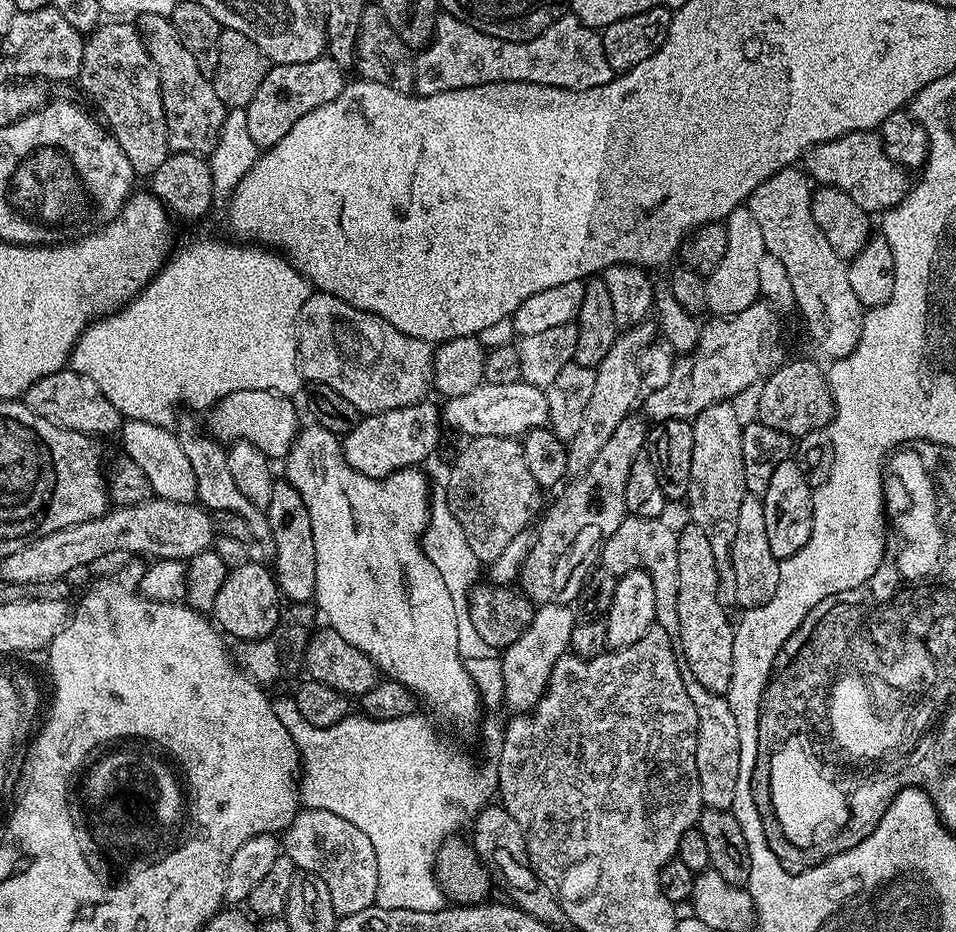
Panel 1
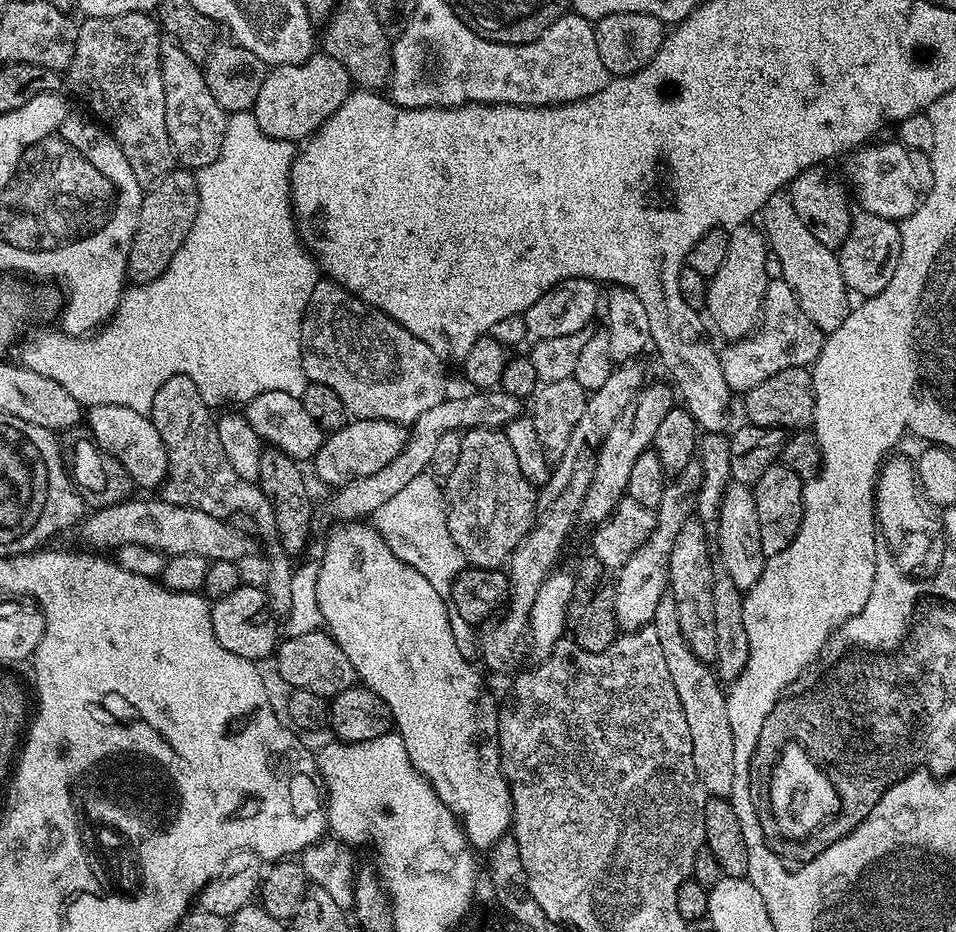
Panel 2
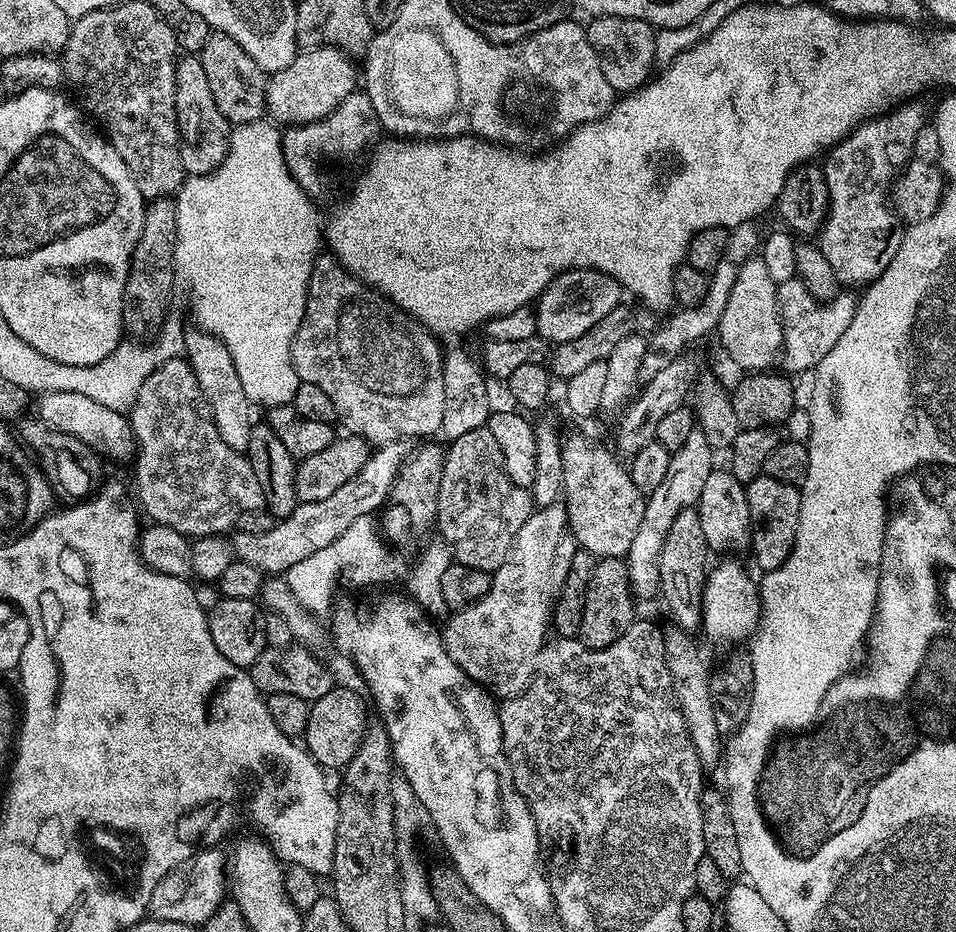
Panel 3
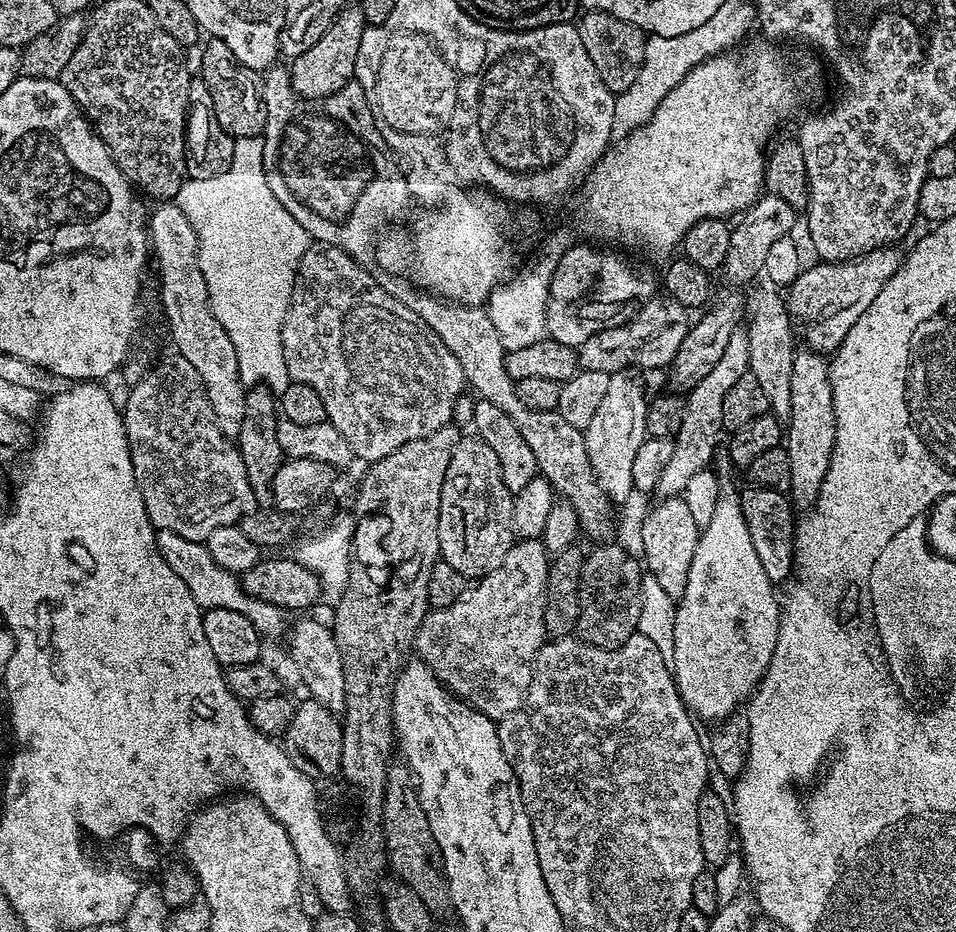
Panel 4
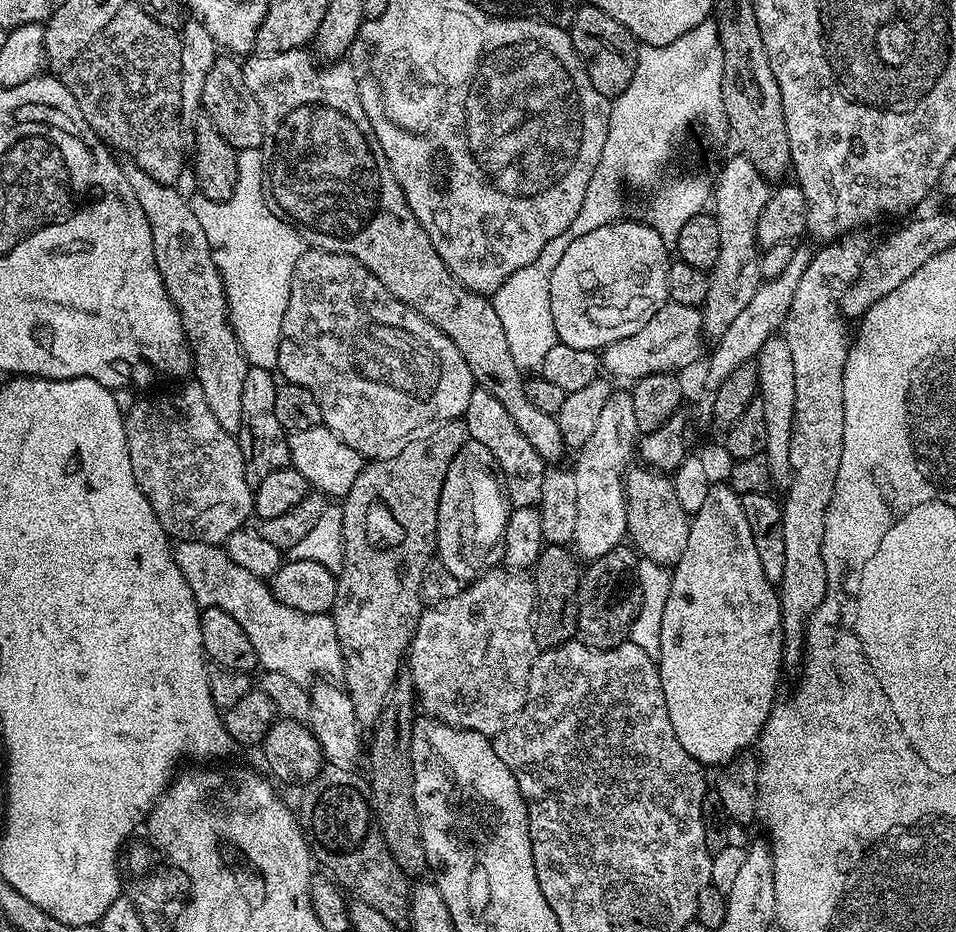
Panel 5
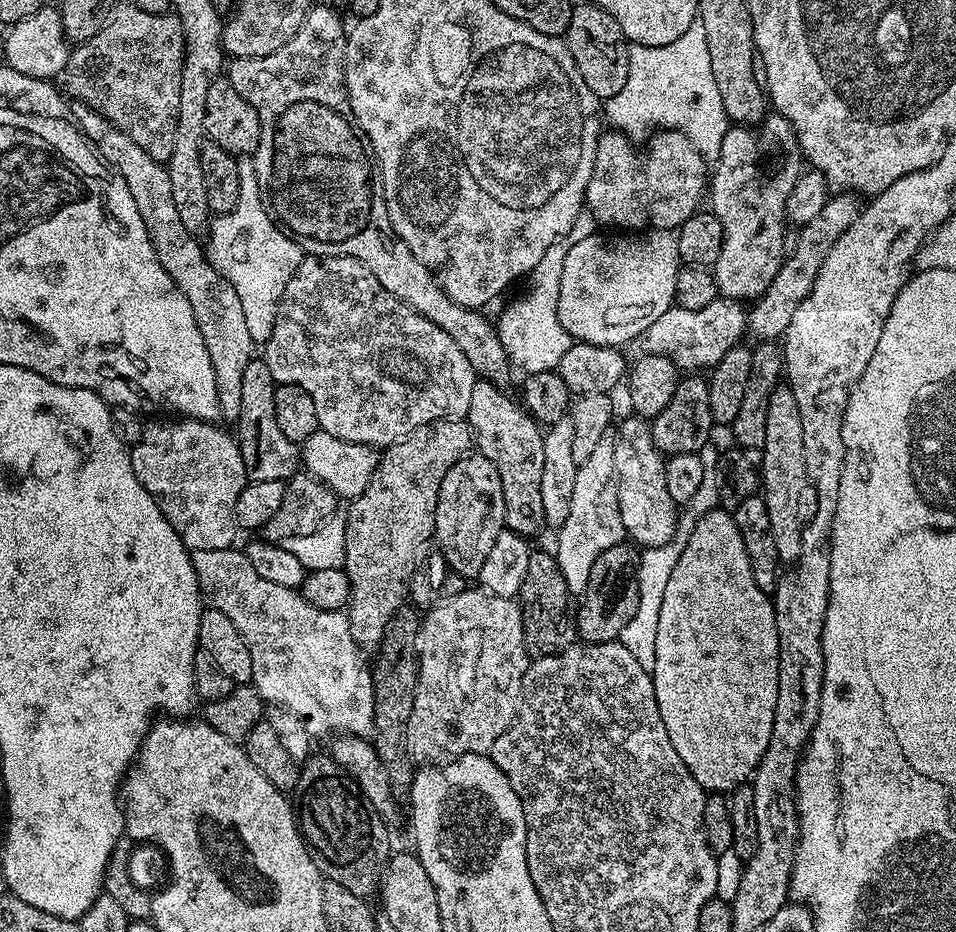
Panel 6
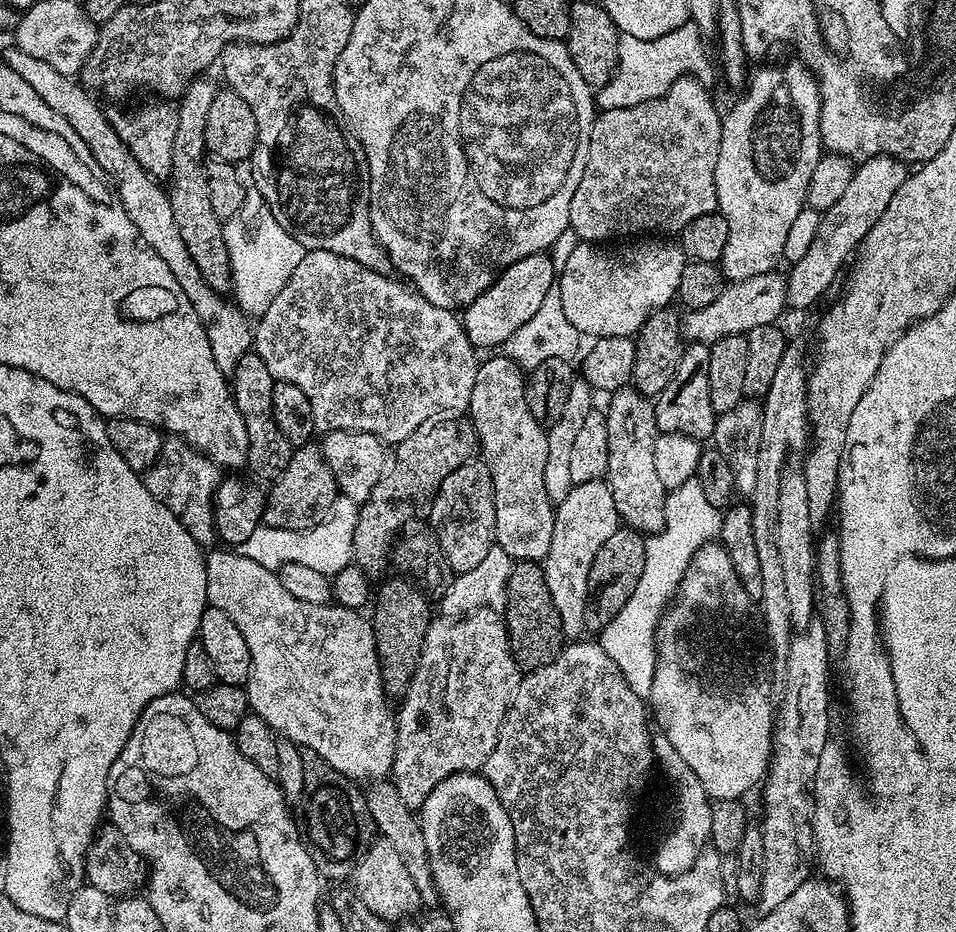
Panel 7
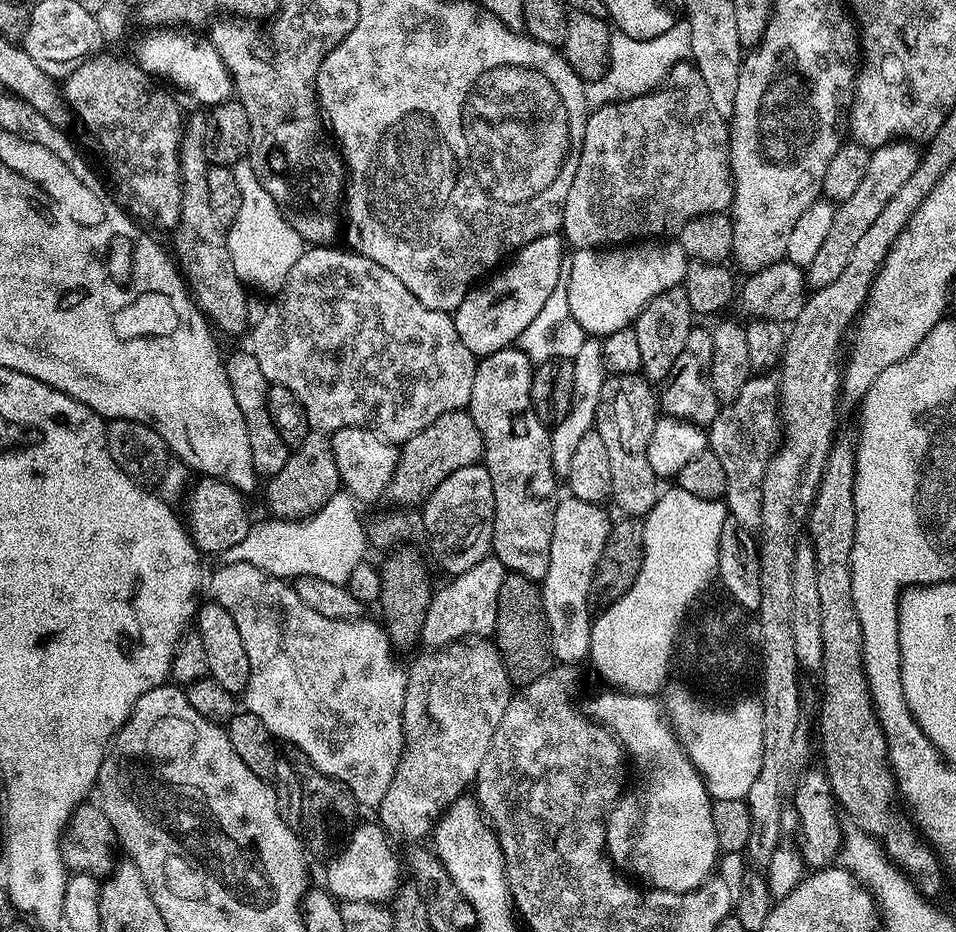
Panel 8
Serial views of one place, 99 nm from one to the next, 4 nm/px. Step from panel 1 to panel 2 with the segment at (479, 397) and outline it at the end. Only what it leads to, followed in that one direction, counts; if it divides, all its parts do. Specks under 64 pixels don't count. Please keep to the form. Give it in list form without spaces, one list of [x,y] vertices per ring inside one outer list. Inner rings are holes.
[[[476,390],[471,394],[473,396],[460,396],[457,400],[445,398],[438,406],[430,406],[426,414],[419,416],[410,425],[408,440],[404,443],[404,449],[400,451],[398,458],[394,458],[394,462],[382,466],[378,474],[354,478],[354,482],[339,489],[332,500],[332,508],[340,515],[339,519],[344,522],[356,522],[361,518],[371,517],[372,513],[378,510],[378,506],[383,506],[389,498],[394,498],[398,490],[403,490],[412,479],[418,478],[418,474],[426,471],[428,460],[434,458],[434,445],[441,440],[442,434],[469,428],[500,430],[515,416],[521,415],[521,401],[502,390]]]

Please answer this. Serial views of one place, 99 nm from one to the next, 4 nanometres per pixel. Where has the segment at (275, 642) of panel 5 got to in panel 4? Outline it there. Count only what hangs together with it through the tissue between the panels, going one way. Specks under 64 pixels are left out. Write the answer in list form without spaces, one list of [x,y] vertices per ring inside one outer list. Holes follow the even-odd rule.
[[[174,530],[157,531],[156,541],[162,558],[166,558],[166,566],[170,566],[170,570],[174,570],[178,578],[182,578],[182,582],[190,589],[190,595],[194,598],[194,602],[198,602],[200,609],[238,610],[238,614],[246,614],[246,618],[254,622],[261,637],[280,638],[285,635],[285,609],[270,606],[270,602],[262,602],[258,598],[250,598],[250,594],[246,594],[246,590],[240,584],[240,576],[230,570],[222,570],[222,566],[218,566],[214,558],[210,558],[207,543],[182,538],[182,534],[174,534]]]

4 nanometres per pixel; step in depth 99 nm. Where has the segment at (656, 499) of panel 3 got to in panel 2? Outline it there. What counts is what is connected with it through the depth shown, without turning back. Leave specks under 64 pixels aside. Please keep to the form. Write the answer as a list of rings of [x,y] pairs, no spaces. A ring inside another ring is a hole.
[[[693,462],[686,466],[686,470],[665,483],[662,502],[658,502],[654,509],[656,521],[650,538],[646,538],[646,542],[642,542],[642,546],[638,546],[638,550],[634,550],[634,554],[630,554],[630,558],[626,558],[626,562],[615,573],[616,593],[610,598],[610,605],[616,615],[617,625],[624,632],[649,627],[654,618],[654,610],[658,610],[658,602],[662,602],[662,598],[669,591],[670,550],[674,546],[674,538],[678,538],[678,530],[682,530],[682,526],[686,526],[686,522],[693,519],[703,477],[702,466],[699,462]]]

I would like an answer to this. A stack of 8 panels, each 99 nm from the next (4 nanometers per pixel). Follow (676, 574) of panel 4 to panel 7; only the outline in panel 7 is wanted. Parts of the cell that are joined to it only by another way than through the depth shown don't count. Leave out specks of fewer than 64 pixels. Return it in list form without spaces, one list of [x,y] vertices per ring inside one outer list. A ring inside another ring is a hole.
[[[629,386],[619,388],[611,393],[612,400],[606,407],[606,430],[608,431],[608,471],[606,483],[612,489],[612,497],[616,503],[616,509],[621,521],[627,527],[643,534],[655,534],[661,532],[666,522],[666,502],[669,489],[662,486],[658,479],[658,473],[654,466],[654,442],[657,438],[656,430],[656,405],[649,397],[643,396],[637,388]]]

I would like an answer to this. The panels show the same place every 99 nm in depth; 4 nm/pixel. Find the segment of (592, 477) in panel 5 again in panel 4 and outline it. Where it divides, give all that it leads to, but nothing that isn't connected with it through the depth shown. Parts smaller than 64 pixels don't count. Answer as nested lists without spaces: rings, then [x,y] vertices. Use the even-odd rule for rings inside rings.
[[[624,368],[610,376],[610,383],[602,403],[594,413],[590,426],[583,429],[586,452],[590,458],[590,466],[596,475],[596,483],[609,501],[624,500],[633,495],[632,473],[634,457],[638,446],[648,436],[646,430],[646,410],[648,409],[649,393],[644,393],[644,380],[635,368]]]

